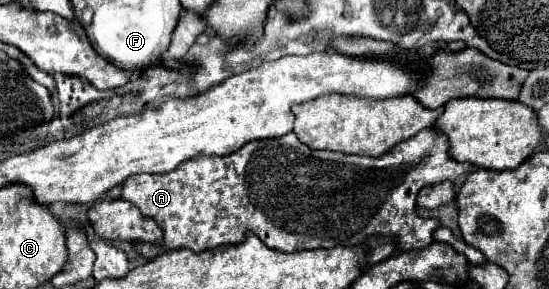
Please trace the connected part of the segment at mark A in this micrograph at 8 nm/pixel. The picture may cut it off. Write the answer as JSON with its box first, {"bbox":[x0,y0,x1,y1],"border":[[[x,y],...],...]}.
{"bbox":[121,129,471,253],"border":[[[435,129],[417,133],[381,157],[315,151],[303,145],[291,131],[275,139],[249,141],[225,157],[193,157],[165,175],[133,175],[121,185],[121,197],[137,205],[143,217],[157,221],[157,225],[163,229],[165,249],[187,247],[193,251],[203,251],[219,245],[237,245],[247,237],[247,233],[255,233],[267,247],[285,253],[319,247],[331,249],[339,245],[353,247],[375,235],[397,237],[397,249],[411,251],[431,245],[435,241],[433,231],[441,225],[439,219],[425,219],[417,215],[417,193],[425,185],[455,181],[457,177],[469,173],[471,165],[453,161],[447,151],[447,137]]]}

